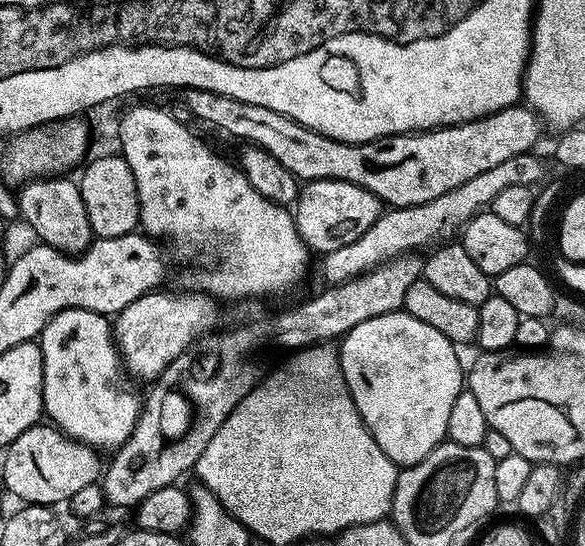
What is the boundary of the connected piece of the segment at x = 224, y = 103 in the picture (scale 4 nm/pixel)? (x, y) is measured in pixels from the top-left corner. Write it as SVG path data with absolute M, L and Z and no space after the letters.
M189 90L188 111L196 119L209 123L212 127L221 127L228 135L233 135L244 145L261 147L278 165L290 169L297 179L311 181L314 179L333 179L334 181L350 181L350 185L358 185L379 197L381 204L393 207L409 207L422 205L426 201L434 201L442 197L442 193L450 193L450 189L458 189L470 177L478 177L478 173L486 173L486 169L494 169L502 161L510 157L527 155L540 139L542 120L531 107L513 105L490 113L481 119L456 123L452 127L435 127L432 131L413 131L411 135L387 135L365 143L343 143L334 141L322 133L303 127L298 121L286 117L282 113L274 113L274 109L266 109L266 105L250 105L250 101L238 101L234 97L219 95L213 91Z

